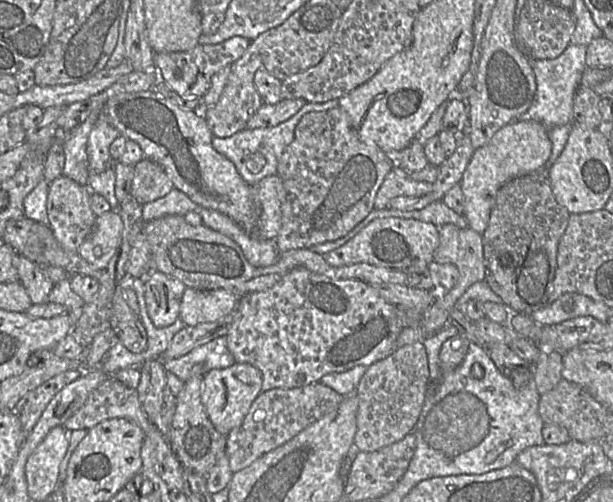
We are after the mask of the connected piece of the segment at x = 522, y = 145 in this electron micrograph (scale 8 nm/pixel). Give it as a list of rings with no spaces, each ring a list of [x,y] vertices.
[[[514,120],[501,127],[482,147],[475,150],[459,182],[464,196],[462,215],[468,227],[482,234],[488,226],[498,190],[508,181],[539,169],[550,157],[549,129],[535,120]]]

